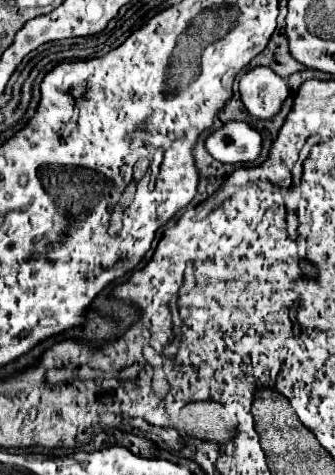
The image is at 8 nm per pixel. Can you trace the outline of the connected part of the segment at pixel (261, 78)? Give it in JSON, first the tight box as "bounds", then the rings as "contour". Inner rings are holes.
{"bounds":[239,67,287,119],"contour":[[[255,67],[244,73],[239,80],[239,92],[249,115],[273,119],[287,95],[285,89],[279,93],[279,85],[287,85],[287,81],[267,67]]]}

